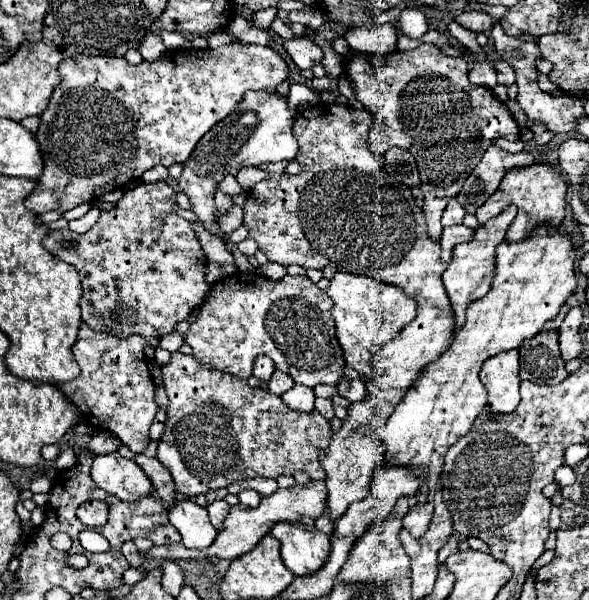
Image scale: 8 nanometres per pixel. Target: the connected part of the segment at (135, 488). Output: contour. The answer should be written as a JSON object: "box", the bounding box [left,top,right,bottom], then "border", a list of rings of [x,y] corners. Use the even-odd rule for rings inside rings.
{"box":[91,452,153,502],"border":[[[119,452],[95,456],[91,478],[101,490],[123,502],[135,502],[149,496],[153,490],[149,476],[133,460],[123,458]]]}

